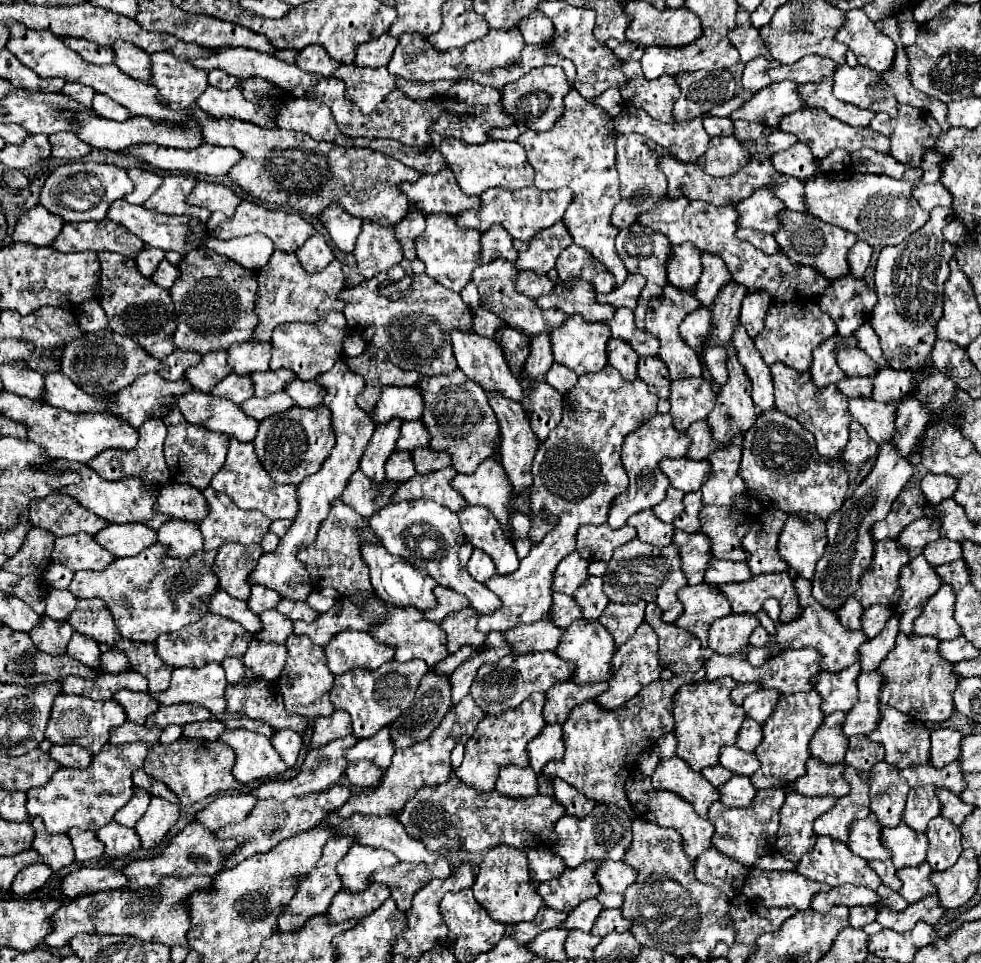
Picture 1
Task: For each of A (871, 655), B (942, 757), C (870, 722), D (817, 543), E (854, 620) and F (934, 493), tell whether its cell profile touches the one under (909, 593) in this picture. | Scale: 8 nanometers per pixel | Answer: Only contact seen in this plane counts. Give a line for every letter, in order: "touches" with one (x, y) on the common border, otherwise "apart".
A: touches (899, 618)
B: apart
C: apart
D: apart
E: apart
F: apart

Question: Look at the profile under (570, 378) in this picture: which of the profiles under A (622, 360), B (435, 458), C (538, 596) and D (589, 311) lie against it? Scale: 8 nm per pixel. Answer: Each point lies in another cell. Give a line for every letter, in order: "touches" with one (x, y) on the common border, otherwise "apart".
A: apart
B: apart
C: touches (573, 387)
D: apart

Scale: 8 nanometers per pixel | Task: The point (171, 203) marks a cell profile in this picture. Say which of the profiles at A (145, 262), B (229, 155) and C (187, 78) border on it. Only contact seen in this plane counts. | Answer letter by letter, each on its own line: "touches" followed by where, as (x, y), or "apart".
A: apart
B: touches (183, 173)
C: apart

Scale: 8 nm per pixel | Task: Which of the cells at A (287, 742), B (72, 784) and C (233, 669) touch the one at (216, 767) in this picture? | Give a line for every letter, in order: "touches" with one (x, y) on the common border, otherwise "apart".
A: apart
B: touches (146, 756)
C: apart

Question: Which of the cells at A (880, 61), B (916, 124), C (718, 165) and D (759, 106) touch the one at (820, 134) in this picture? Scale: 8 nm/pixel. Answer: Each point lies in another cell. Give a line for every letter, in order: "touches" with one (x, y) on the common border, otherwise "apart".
A: apart
B: touches (882, 134)
C: apart
D: touches (787, 115)

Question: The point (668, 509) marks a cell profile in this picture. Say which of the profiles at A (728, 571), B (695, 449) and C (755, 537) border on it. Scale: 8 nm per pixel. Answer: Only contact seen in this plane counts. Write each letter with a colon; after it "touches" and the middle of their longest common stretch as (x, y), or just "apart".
A: apart
B: apart
C: apart

